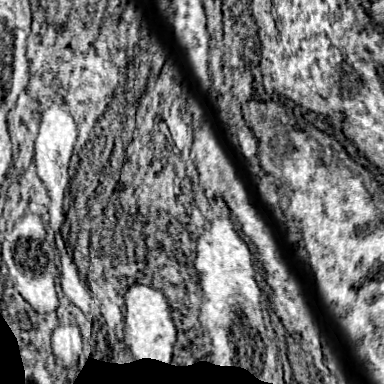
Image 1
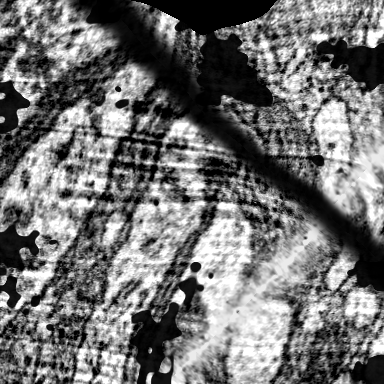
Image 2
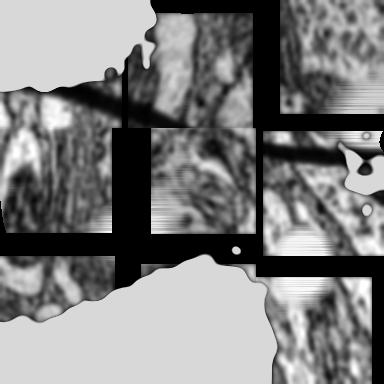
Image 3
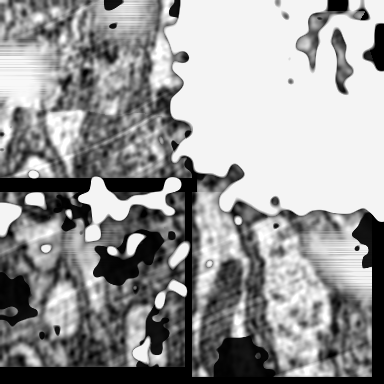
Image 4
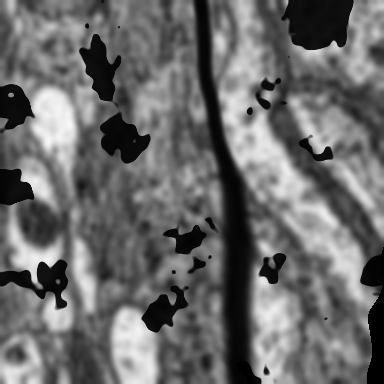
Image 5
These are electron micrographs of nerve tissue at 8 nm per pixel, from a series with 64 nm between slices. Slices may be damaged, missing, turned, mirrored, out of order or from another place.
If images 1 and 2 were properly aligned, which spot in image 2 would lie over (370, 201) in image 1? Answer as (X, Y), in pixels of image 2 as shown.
(23, 183)

